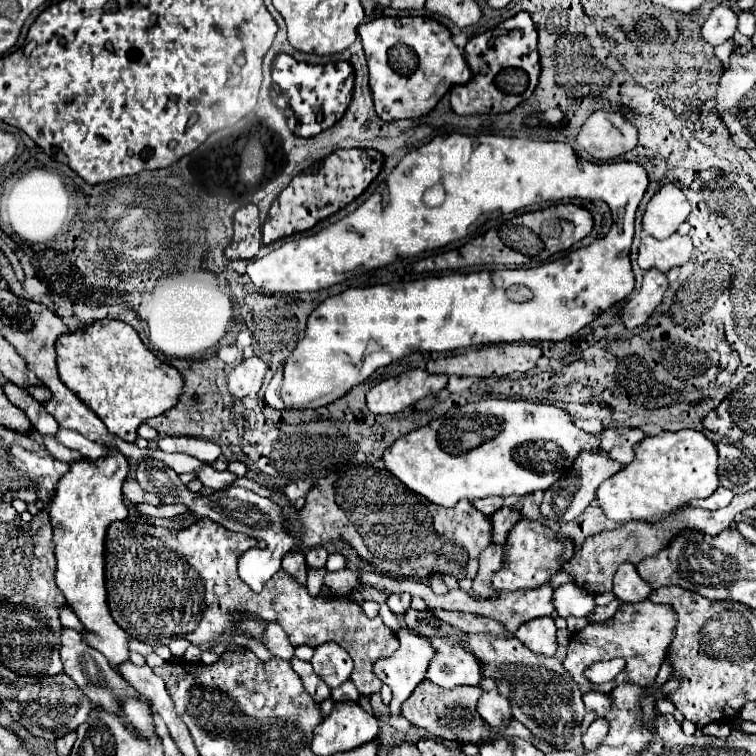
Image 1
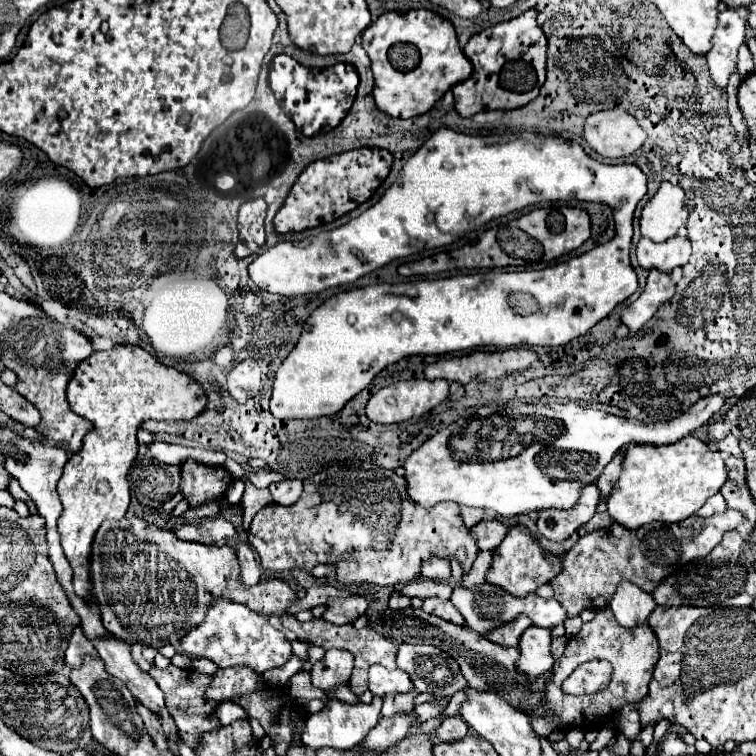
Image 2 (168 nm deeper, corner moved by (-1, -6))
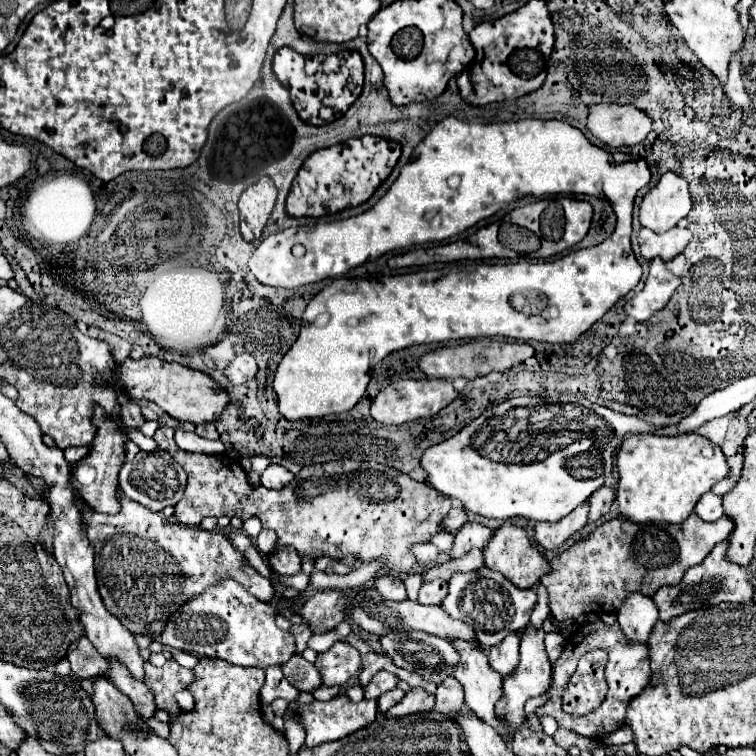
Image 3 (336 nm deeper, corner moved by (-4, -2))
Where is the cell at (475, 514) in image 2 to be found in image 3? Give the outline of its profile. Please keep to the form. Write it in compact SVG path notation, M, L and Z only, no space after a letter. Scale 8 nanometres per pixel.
M454 505L450 509L450 513L444 517L444 529L448 529L450 533L456 533L462 529L462 525L468 521L466 509L462 505Z

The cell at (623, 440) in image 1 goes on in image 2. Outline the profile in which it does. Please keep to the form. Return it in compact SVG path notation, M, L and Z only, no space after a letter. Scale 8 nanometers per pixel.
M617 453L617 455L613 457L613 461L603 469L601 477L597 479L597 487L599 487L599 491L601 491L601 499L599 499L601 503L607 501L607 497L609 497L609 493L611 493L613 485L617 483L619 473L621 473L621 463L623 463L623 453Z

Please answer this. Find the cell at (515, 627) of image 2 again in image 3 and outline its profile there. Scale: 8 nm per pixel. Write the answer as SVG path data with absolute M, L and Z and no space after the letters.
M512 633L502 643L492 645L490 655L488 655L492 669L496 669L500 675L512 673L512 669L518 665L518 659L520 659L518 647L520 647L518 633Z

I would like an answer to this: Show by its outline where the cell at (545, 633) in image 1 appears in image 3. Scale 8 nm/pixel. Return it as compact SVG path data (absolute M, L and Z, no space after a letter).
M526 627L522 643L520 643L520 663L514 669L514 673L506 675L504 679L504 697L500 699L500 705L496 705L496 713L500 713L500 717L508 717L508 725L512 725L512 731L516 733L522 723L526 721L526 713L524 713L524 705L530 697L542 695L552 679L552 665L550 659L546 655L546 647L544 647L544 631L542 629L534 629L534 627Z

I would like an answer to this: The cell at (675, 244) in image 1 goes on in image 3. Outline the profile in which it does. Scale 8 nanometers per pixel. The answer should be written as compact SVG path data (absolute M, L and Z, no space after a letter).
M674 227L666 233L654 233L650 229L640 229L638 243L640 253L646 261L660 257L662 261L672 261L676 255L680 255L686 245L692 241L692 233L688 229Z

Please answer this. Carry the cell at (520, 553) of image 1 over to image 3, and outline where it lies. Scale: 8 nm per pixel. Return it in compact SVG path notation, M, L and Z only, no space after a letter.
M510 519L500 529L496 529L494 537L484 547L484 561L486 561L488 569L502 573L508 581L512 581L520 589L530 589L530 587L538 585L540 577L544 577L552 569L548 559L544 557L544 553L540 551L536 539L532 539L522 525L512 523Z

